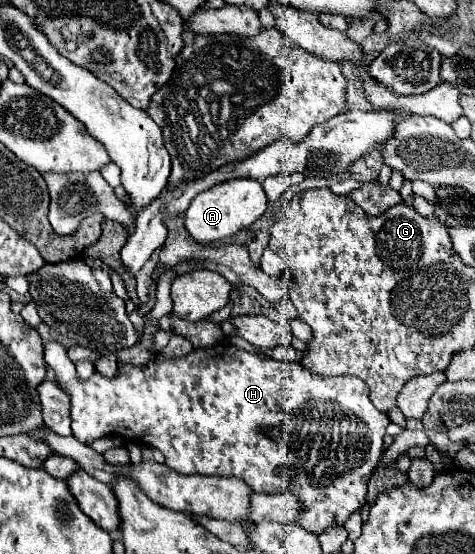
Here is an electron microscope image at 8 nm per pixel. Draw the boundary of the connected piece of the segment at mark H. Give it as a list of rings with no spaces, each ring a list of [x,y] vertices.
[[[50,339],[44,343],[44,359],[48,363],[50,369],[56,371],[56,379],[60,381],[60,385],[64,385],[64,389],[68,389],[70,397],[72,397],[72,431],[74,437],[78,441],[90,443],[94,439],[106,437],[106,435],[120,435],[128,441],[136,441],[142,445],[152,445],[156,449],[160,449],[166,457],[166,465],[178,473],[184,475],[224,475],[224,477],[238,477],[242,481],[246,481],[256,493],[282,493],[282,491],[290,491],[296,497],[302,499],[304,503],[304,517],[300,517],[298,525],[304,525],[304,529],[312,531],[314,535],[322,533],[324,529],[328,529],[332,523],[344,525],[344,521],[348,519],[348,515],[356,509],[362,509],[364,499],[366,499],[366,483],[374,471],[374,467],[380,461],[382,455],[382,437],[386,433],[386,427],[390,423],[388,415],[378,411],[372,401],[370,401],[370,393],[368,393],[368,385],[358,379],[358,377],[350,377],[350,375],[338,375],[338,377],[322,377],[322,375],[314,375],[308,369],[304,369],[300,363],[290,363],[290,361],[280,361],[274,357],[268,357],[264,353],[248,353],[242,349],[236,349],[230,343],[218,343],[206,349],[194,349],[188,357],[182,357],[180,361],[164,361],[162,355],[156,355],[156,359],[152,359],[146,365],[126,365],[126,363],[118,363],[118,375],[108,379],[100,373],[92,375],[88,381],[80,381],[76,377],[76,369],[74,363],[68,359],[66,347],[56,341]]]

